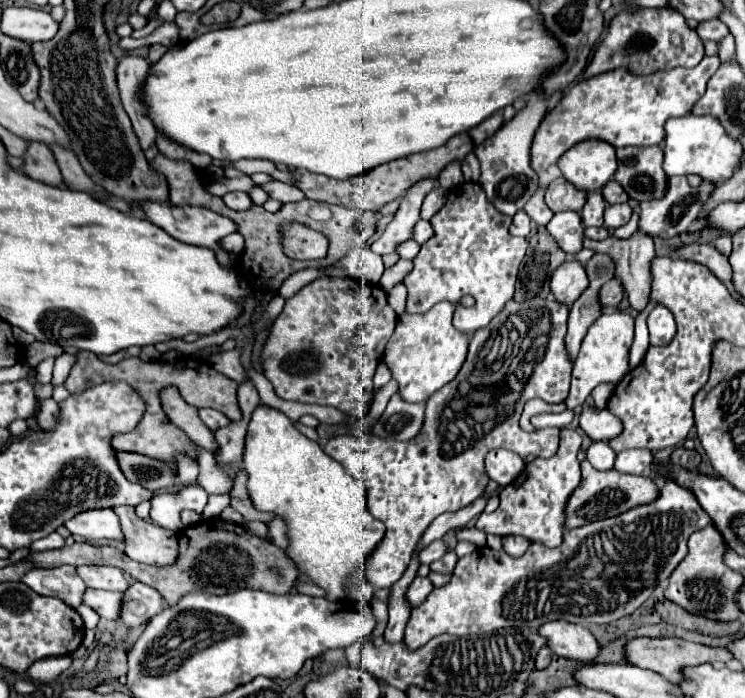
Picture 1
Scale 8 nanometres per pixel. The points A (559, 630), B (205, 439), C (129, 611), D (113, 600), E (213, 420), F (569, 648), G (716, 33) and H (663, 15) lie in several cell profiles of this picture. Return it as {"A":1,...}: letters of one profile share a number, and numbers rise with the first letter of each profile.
{"A":1,"B":2,"C":3,"D":4,"E":5,"F":1,"G":6,"H":7}

